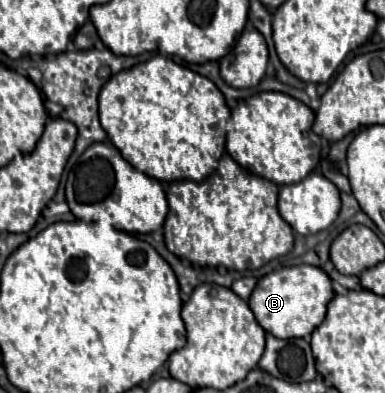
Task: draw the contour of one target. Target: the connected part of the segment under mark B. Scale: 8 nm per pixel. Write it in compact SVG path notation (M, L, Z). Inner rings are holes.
M310 264L286 266L282 270L274 270L274 272L266 274L264 278L260 278L256 288L254 286L256 286L256 278L254 276L244 276L244 278L238 278L232 284L232 290L244 300L250 298L248 304L250 304L258 324L268 334L274 334L276 338L304 338L304 336L310 336L312 330L324 320L326 306L328 306L330 298L334 296L332 280L328 278L328 274L322 268L310 266Z

